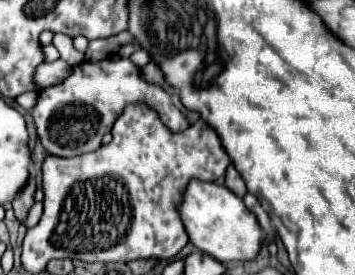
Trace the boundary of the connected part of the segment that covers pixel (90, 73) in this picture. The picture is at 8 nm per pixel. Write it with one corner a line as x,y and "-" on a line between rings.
120,56
76,64
64,82
44,88
38,94
38,102
32,108
32,118
46,152
70,158
94,152
100,146
102,136
112,130
114,120
130,102
150,104
162,116
162,122
174,132
190,128
190,122
186,120
184,112
174,104
174,98
158,84
146,82
142,70
128,58

